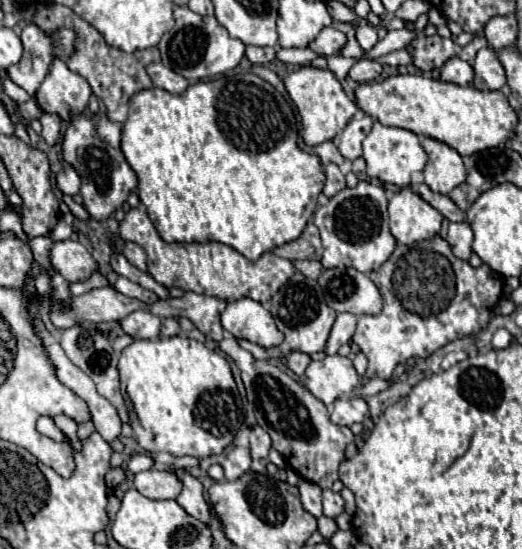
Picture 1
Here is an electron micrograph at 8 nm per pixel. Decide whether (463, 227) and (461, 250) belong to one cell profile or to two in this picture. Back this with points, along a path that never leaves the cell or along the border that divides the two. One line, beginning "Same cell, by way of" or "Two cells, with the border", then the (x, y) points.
Same cell, by way of (467, 239)

